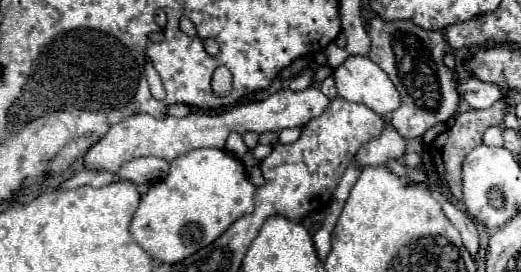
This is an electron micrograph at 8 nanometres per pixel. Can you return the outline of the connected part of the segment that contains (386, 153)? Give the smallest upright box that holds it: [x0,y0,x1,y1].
[356,120,406,166]

